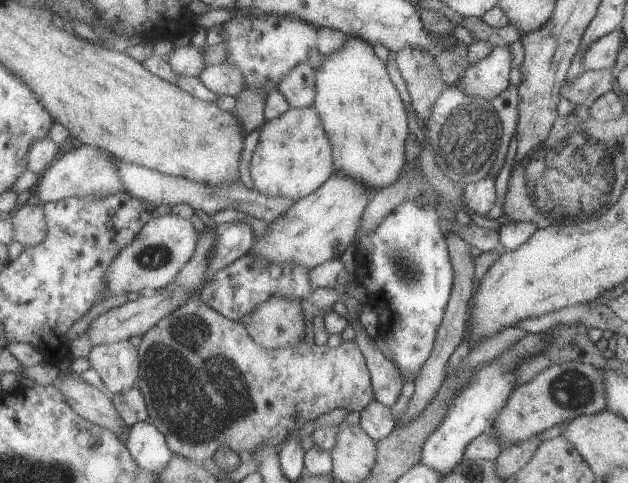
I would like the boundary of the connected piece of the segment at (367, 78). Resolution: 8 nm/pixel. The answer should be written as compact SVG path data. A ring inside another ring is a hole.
M348 37L346 46L337 50L337 53L325 57L324 62L325 63L317 70L317 99L314 101L313 106L318 110L319 117L330 138L330 144L333 148L335 172L338 172L339 175L350 177L352 180L363 184L371 191L381 191L384 187L390 186L400 179L400 175L404 170L404 165L408 162L406 159L406 145L411 132L408 128L407 110L404 107L403 100L401 100L399 90L397 90L395 84L393 84L393 80L389 77L386 65L375 55L374 46L368 42L364 42L359 37Z

